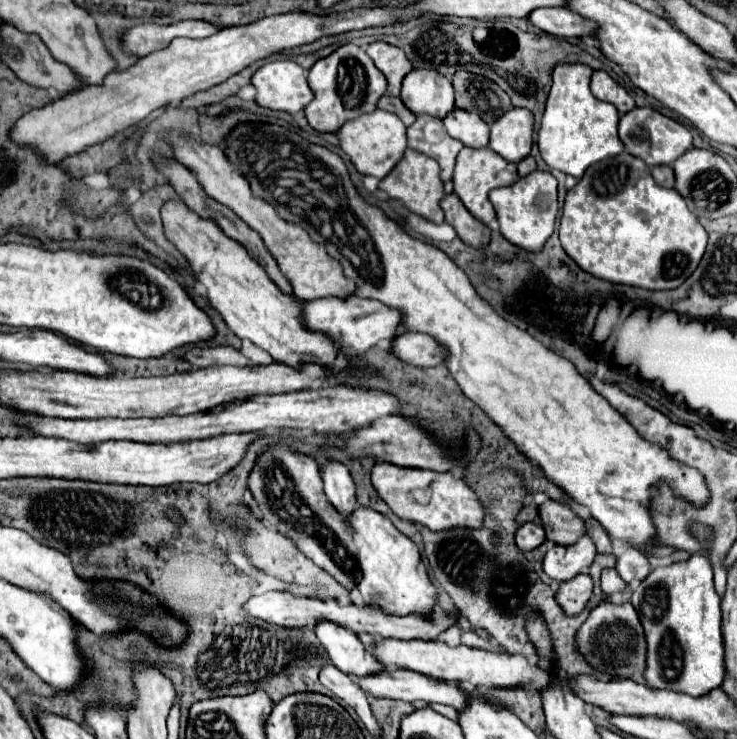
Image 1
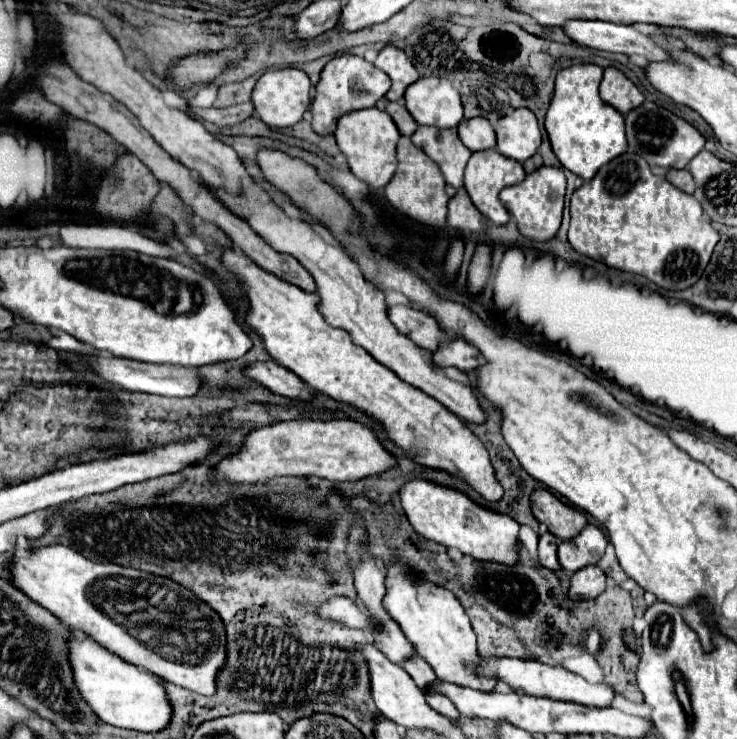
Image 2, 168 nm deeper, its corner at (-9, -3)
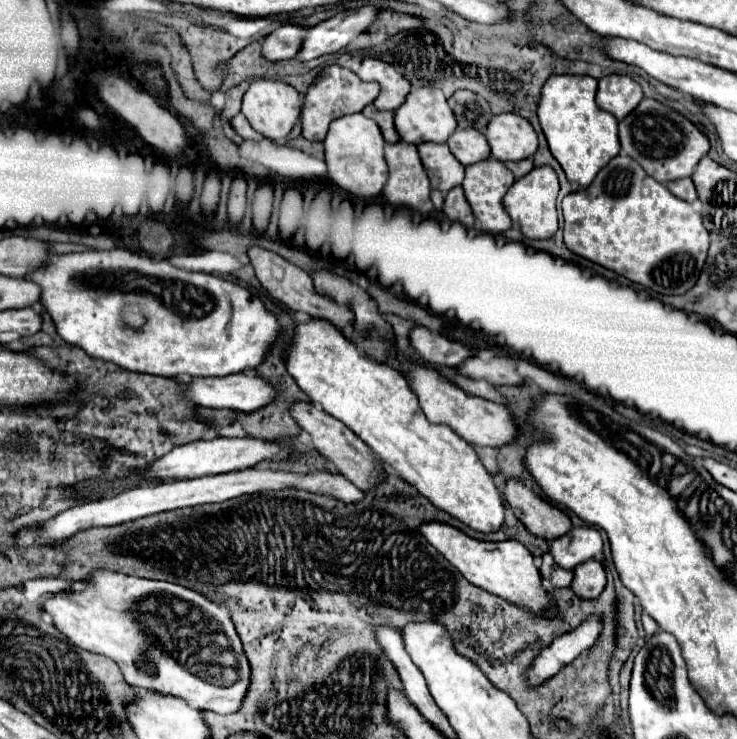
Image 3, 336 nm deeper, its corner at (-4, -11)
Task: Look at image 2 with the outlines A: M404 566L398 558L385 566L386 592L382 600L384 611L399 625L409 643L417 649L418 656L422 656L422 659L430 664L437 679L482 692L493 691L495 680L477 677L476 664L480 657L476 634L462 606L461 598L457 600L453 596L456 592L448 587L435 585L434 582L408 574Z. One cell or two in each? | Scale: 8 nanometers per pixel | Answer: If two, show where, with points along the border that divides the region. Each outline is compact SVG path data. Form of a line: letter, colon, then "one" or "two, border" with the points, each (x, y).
A: one

